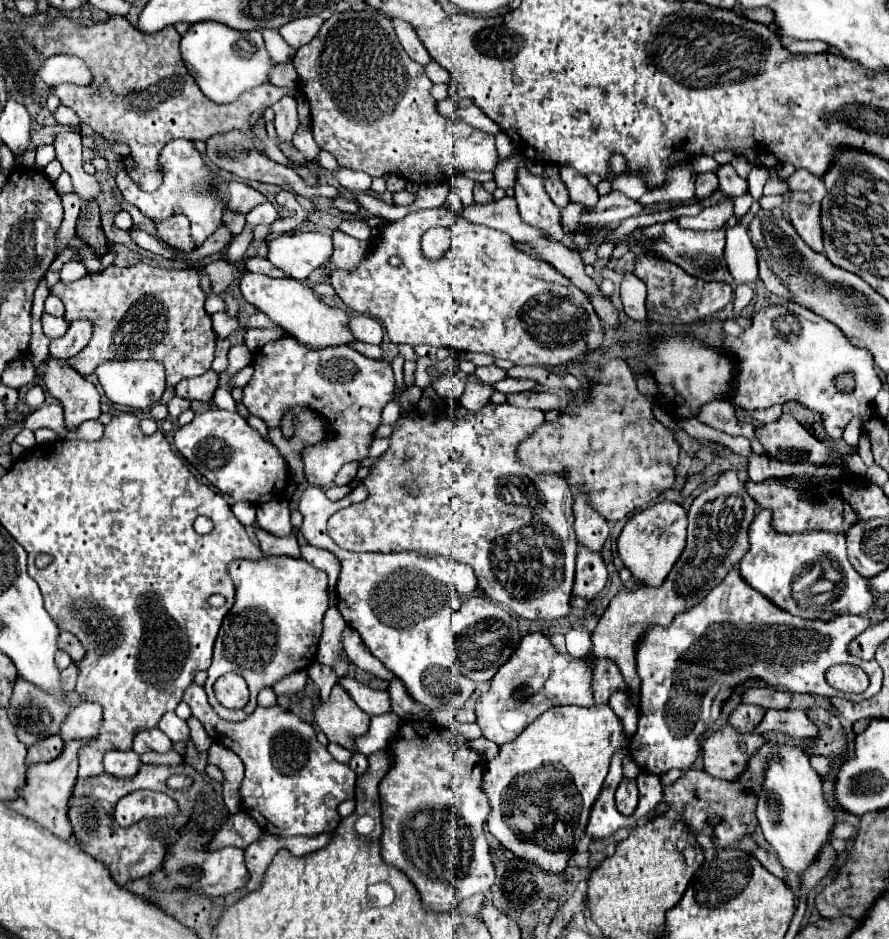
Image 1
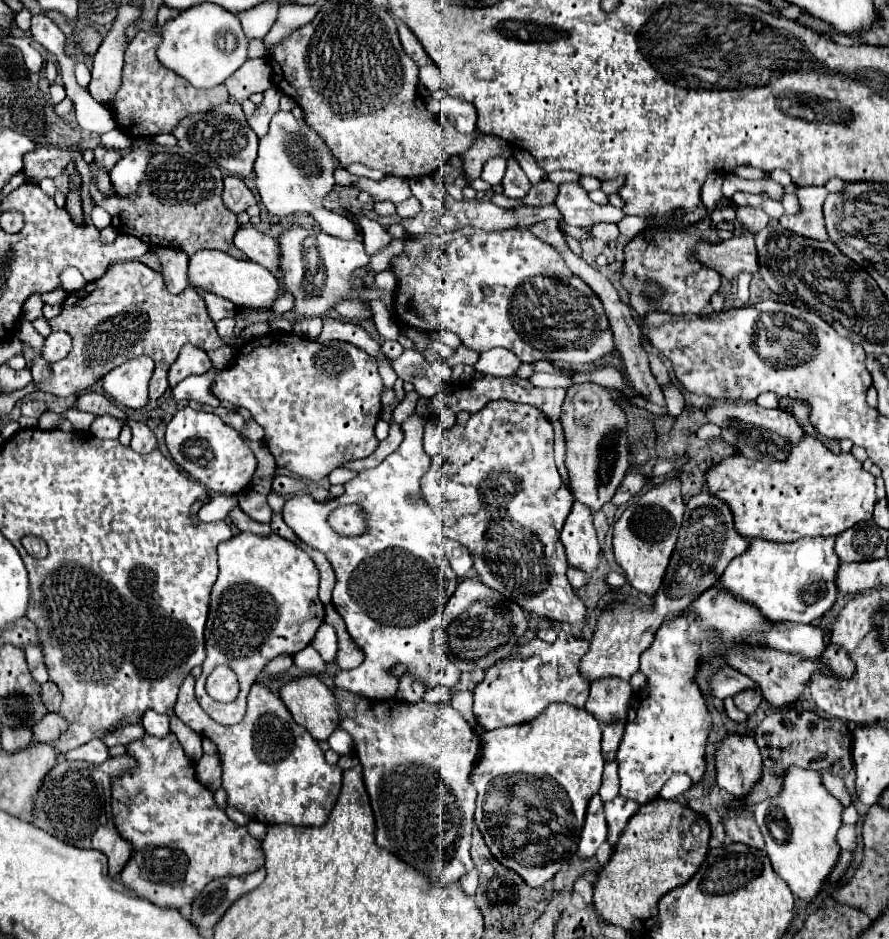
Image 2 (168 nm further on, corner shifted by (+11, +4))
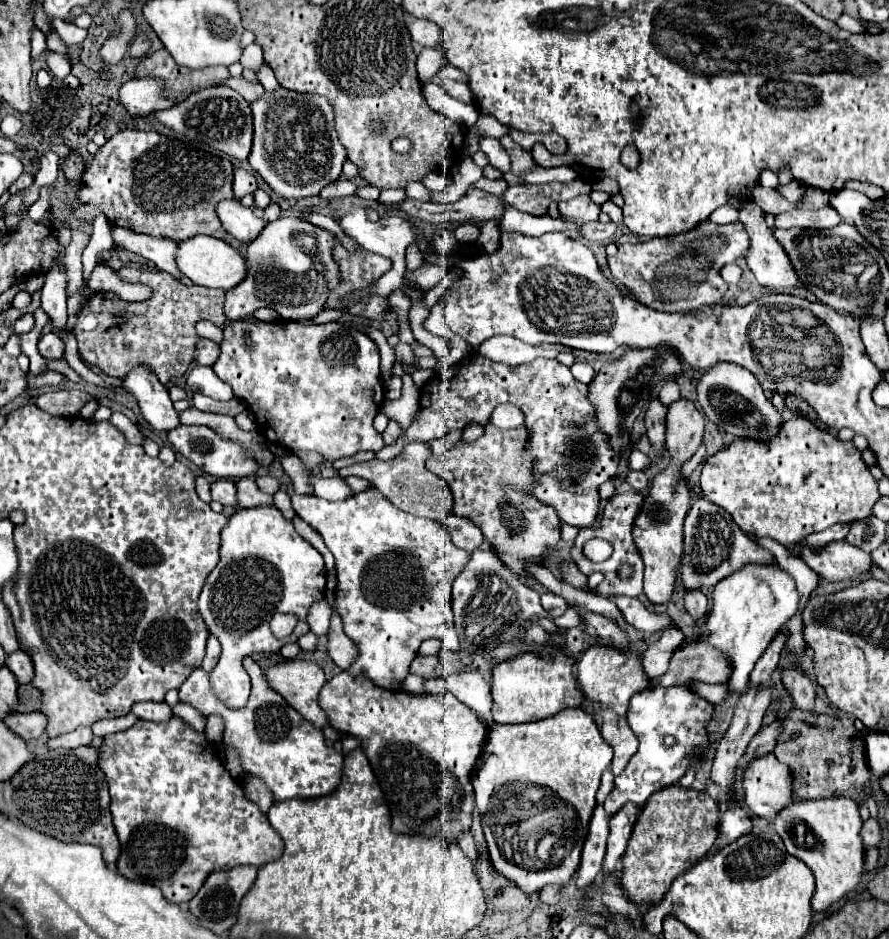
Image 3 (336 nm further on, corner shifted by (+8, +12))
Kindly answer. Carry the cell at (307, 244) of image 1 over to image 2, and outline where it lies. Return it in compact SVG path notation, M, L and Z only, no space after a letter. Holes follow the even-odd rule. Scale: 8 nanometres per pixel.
M256 227L238 229L234 235L234 245L240 249L250 261L266 267L268 271L278 269L278 239L272 239L258 231Z

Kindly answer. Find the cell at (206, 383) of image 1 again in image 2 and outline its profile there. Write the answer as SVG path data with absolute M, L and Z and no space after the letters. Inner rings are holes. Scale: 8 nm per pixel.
M186 343L178 355L178 359L174 361L174 365L170 367L170 387L176 387L182 379L190 377L190 375L204 375L206 371L212 369L212 361L206 355L204 349Z

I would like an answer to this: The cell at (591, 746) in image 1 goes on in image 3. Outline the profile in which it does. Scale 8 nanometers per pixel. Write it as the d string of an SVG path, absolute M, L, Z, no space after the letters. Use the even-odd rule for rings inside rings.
M583 707L565 709L537 723L495 723L489 727L485 749L473 773L473 787L493 867L517 883L525 893L543 889L547 883L567 885L569 877L579 867L579 855L595 807L599 779L609 767L611 757L611 747L599 733L593 715ZM515 781L519 785L505 787ZM531 785L539 789L537 797L533 797L535 801L523 797L513 805L505 803L501 797L501 791L509 791L505 795L521 797L525 787ZM545 835L555 837L555 851L553 855L549 853L549 857L537 859L535 847Z

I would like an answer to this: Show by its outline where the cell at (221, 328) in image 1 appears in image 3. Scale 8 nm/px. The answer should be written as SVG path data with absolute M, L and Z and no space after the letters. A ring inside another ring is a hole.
M111 227L111 235L117 247L125 247L137 255L143 255L143 259L155 263L157 269L175 275L175 279L181 281L183 285L191 285L189 279L185 279L185 275L181 275L177 267L177 247L179 247L177 241L165 237L141 235L125 227Z

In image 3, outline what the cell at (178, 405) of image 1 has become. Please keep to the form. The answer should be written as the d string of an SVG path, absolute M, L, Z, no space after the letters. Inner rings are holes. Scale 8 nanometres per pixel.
M193 367L187 375L187 387L193 393L203 393L207 397L213 397L217 401L229 401L233 399L233 391L231 387L221 381L211 367Z

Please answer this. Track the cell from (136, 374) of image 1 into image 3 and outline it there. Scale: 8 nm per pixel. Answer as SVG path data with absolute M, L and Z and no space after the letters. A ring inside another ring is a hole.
M149 365L131 367L123 377L123 389L137 399L143 417L153 429L171 431L179 425L179 413L175 411L167 389L159 383Z

